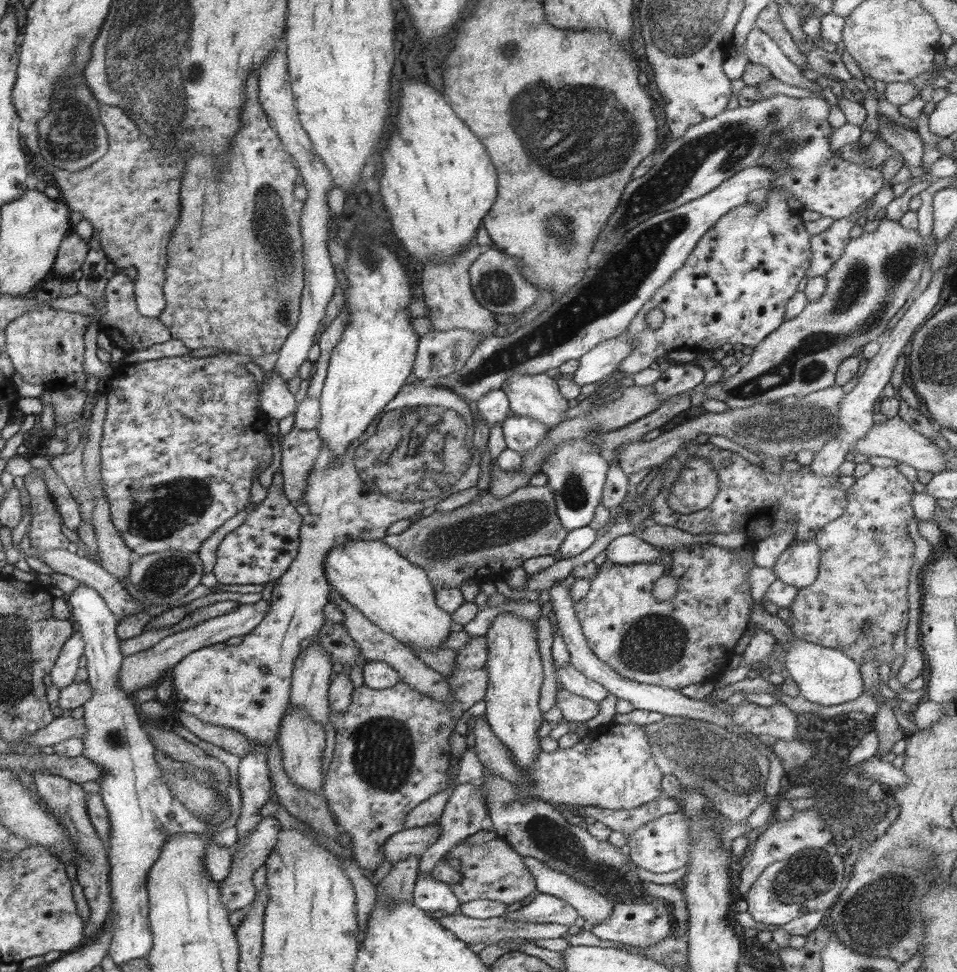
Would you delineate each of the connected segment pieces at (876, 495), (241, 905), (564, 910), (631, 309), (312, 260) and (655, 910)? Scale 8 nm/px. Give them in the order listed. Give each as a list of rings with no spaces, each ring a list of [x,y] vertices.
[[[873,466],[871,468],[870,472],[866,473],[866,476],[858,477],[854,484],[847,490],[847,498],[848,498],[848,504],[846,504],[846,510],[840,516],[837,520],[832,521],[829,524],[822,525],[822,528],[818,530],[818,532],[814,535],[814,540],[820,545],[821,548],[821,561],[819,566],[819,573],[816,577],[816,580],[814,581],[814,584],[811,584],[810,586],[804,587],[799,589],[797,592],[797,595],[795,596],[795,599],[792,601],[792,604],[788,607],[788,610],[791,612],[791,617],[789,621],[787,622],[787,625],[790,627],[790,630],[793,632],[794,635],[796,635],[799,639],[805,640],[806,642],[811,642],[812,644],[817,644],[817,646],[822,646],[824,648],[832,648],[833,650],[838,650],[841,652],[844,652],[848,657],[852,658],[852,660],[856,661],[858,664],[860,664],[862,661],[864,661],[864,655],[866,655],[866,651],[874,651],[874,655],[876,655],[876,658],[874,658],[873,662],[875,662],[875,665],[877,667],[880,666],[883,662],[886,664],[891,664],[895,658],[896,658],[896,652],[894,652],[894,648],[892,646],[892,641],[894,640],[894,637],[900,630],[905,630],[907,628],[908,624],[908,594],[906,593],[906,590],[908,590],[908,576],[910,576],[910,570],[912,570],[912,566],[914,566],[914,541],[908,535],[908,529],[907,525],[911,522],[911,519],[914,518],[914,509],[912,509],[912,505],[910,505],[910,502],[912,502],[912,495],[914,492],[914,487],[912,487],[912,483],[908,481],[908,478],[904,477],[900,471],[898,471],[897,467],[880,467],[880,466]]]
[[[263,817],[259,825],[242,839],[238,840],[233,849],[232,869],[226,881],[221,884],[221,899],[230,913],[238,910],[246,910],[255,899],[256,890],[253,884],[253,876],[258,868],[269,862],[269,856],[273,854],[274,848],[278,844],[278,836],[282,832],[282,827],[274,817]]]
[[[538,893],[528,906],[506,914],[510,922],[536,922],[536,924],[560,924],[572,927],[579,917],[578,912],[570,905],[548,894]]]
[[[758,164],[745,168],[712,192],[632,227],[614,249],[604,254],[595,268],[585,272],[570,292],[554,301],[534,320],[510,335],[484,337],[460,371],[431,383],[478,402],[488,392],[500,390],[502,383],[512,376],[544,374],[570,360],[579,360],[601,342],[626,333],[638,311],[684,264],[704,233],[714,227],[721,216],[747,203],[752,190],[769,187],[774,181],[774,170],[770,169]]]
[[[282,38],[282,44],[278,46],[277,50],[273,52],[274,56],[268,56],[266,60],[266,68],[260,68],[258,70],[259,82],[262,84],[262,90],[260,90],[260,101],[262,108],[266,111],[266,114],[274,120],[274,130],[281,139],[283,146],[286,146],[286,153],[289,154],[291,159],[295,160],[298,164],[298,172],[301,172],[304,188],[308,191],[304,212],[301,216],[301,232],[304,239],[304,260],[306,261],[306,278],[305,288],[301,296],[301,314],[300,320],[292,334],[285,340],[284,346],[278,350],[279,358],[276,362],[275,371],[280,374],[280,378],[284,382],[290,382],[292,378],[298,376],[298,370],[300,365],[304,364],[308,359],[308,352],[312,345],[316,343],[319,334],[321,333],[320,321],[326,314],[326,306],[330,302],[332,295],[334,294],[334,288],[337,289],[339,280],[336,279],[336,272],[332,267],[333,264],[330,261],[330,252],[328,251],[328,221],[331,218],[331,212],[328,207],[327,194],[329,190],[335,187],[333,176],[330,174],[329,168],[323,163],[323,160],[318,157],[318,154],[314,152],[313,142],[310,140],[308,133],[302,126],[299,119],[299,112],[296,108],[295,98],[291,87],[291,76],[287,65],[287,52],[284,47],[284,38]]]
[[[658,902],[649,904],[615,903],[610,920],[604,924],[594,925],[590,932],[602,940],[612,940],[612,942],[620,942],[640,949],[651,947],[662,939],[673,936],[672,920],[670,920],[668,912]]]

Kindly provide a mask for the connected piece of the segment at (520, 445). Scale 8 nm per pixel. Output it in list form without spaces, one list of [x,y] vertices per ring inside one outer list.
[[[516,414],[506,417],[502,427],[507,447],[521,456],[542,443],[551,430],[538,420]]]

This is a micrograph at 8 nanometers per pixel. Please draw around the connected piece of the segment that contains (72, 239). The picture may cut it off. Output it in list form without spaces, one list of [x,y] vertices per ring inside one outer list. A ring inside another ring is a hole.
[[[70,233],[62,240],[61,250],[58,251],[57,262],[54,263],[55,276],[71,277],[75,270],[86,260],[89,244],[78,235]]]

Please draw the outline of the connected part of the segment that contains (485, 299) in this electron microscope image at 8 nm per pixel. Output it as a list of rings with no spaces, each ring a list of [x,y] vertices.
[[[498,249],[481,254],[469,268],[473,292],[480,303],[495,314],[522,314],[540,296],[538,290],[525,279],[521,260]]]

